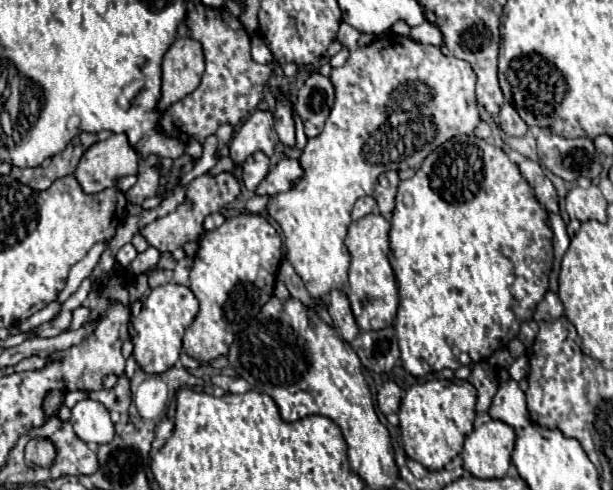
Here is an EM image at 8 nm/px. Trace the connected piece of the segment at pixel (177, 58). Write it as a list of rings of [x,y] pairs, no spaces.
[[[191,37],[177,39],[163,57],[163,85],[157,109],[165,111],[175,101],[193,93],[203,77],[203,49]]]

